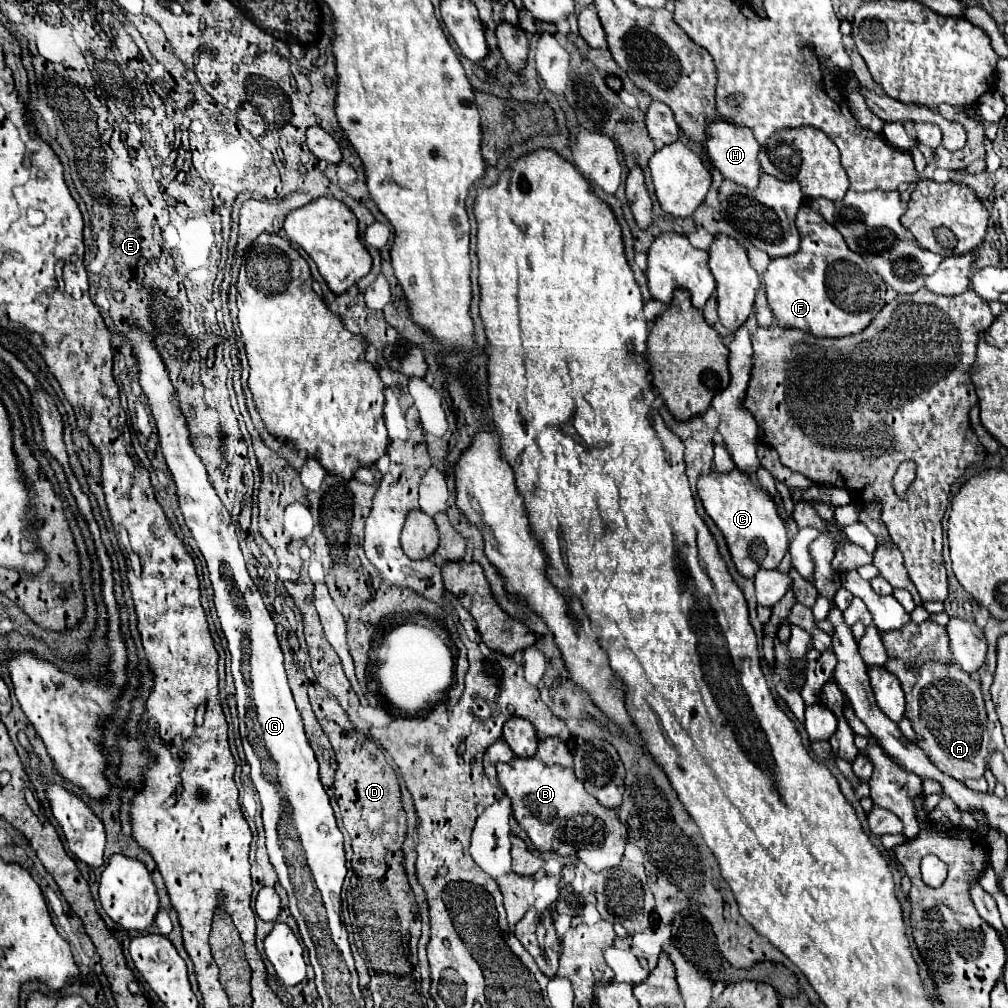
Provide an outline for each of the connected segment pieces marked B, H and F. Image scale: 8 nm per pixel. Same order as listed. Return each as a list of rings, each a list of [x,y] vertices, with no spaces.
[[[514,757],[512,763],[498,763],[496,771],[502,789],[512,803],[518,825],[528,833],[540,853],[554,851],[562,857],[578,857],[592,871],[620,865],[626,845],[626,827],[618,821],[614,811],[604,809],[584,791],[572,769],[548,767],[536,757]]]
[[[718,117],[716,121],[712,121],[708,125],[706,149],[708,149],[708,155],[712,159],[714,169],[718,169],[724,175],[724,179],[734,181],[736,185],[742,185],[746,189],[756,189],[758,187],[760,175],[762,175],[762,169],[758,165],[760,145],[754,141],[754,137],[748,129],[742,129],[738,125],[730,125],[730,123],[726,123]]]
[[[802,205],[796,215],[800,249],[794,255],[772,259],[766,273],[768,305],[786,329],[798,329],[814,337],[856,335],[886,305],[886,285],[866,261],[848,249],[842,235],[812,205]]]

